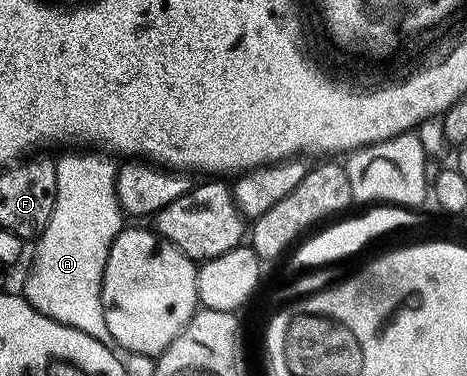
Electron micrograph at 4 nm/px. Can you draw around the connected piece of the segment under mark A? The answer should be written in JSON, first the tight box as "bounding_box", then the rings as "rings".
{"bounding_box":[24,150,124,348],"rings":[[[98,150],[70,151],[74,152],[57,157],[56,160],[56,206],[52,206],[52,218],[48,218],[48,226],[36,241],[38,249],[34,252],[34,265],[26,276],[24,295],[30,305],[40,310],[40,314],[56,322],[64,322],[64,326],[84,330],[84,334],[92,334],[96,342],[104,342],[104,346],[114,348],[115,342],[108,330],[108,322],[104,322],[102,279],[112,242],[124,227],[124,209],[118,202],[118,189],[114,187],[116,164],[109,160],[109,155]]]}

